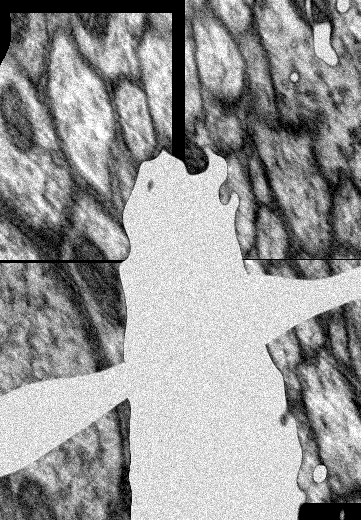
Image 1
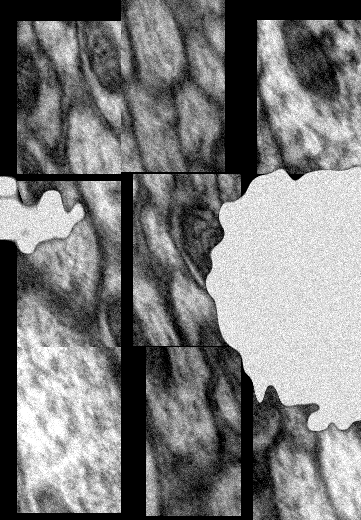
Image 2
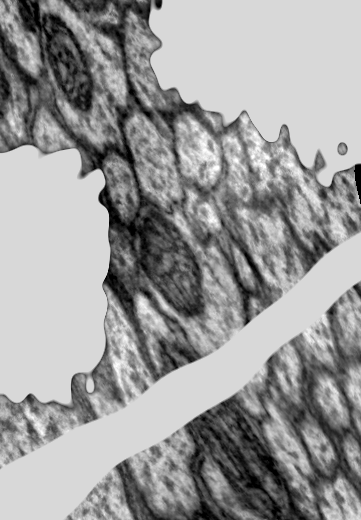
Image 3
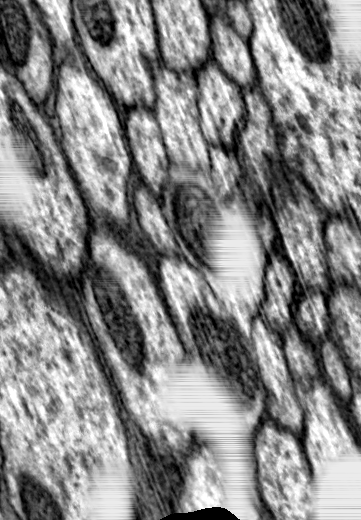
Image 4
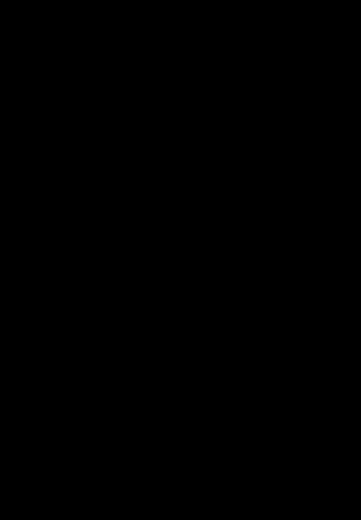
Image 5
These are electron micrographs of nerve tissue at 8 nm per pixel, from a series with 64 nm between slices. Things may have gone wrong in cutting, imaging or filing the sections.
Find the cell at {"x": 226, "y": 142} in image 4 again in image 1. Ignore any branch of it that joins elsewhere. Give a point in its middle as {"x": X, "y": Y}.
{"x": 222, "y": 68}

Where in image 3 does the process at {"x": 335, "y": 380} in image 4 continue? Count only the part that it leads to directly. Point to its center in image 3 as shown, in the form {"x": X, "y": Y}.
{"x": 353, "y": 451}

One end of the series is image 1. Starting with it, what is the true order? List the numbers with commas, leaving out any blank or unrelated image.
1, 3, 2, 4

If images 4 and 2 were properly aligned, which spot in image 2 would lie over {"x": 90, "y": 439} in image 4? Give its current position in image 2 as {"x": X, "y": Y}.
{"x": 109, "y": 458}

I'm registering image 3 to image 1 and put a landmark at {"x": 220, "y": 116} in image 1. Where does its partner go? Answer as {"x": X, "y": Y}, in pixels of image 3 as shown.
{"x": 199, "y": 199}

